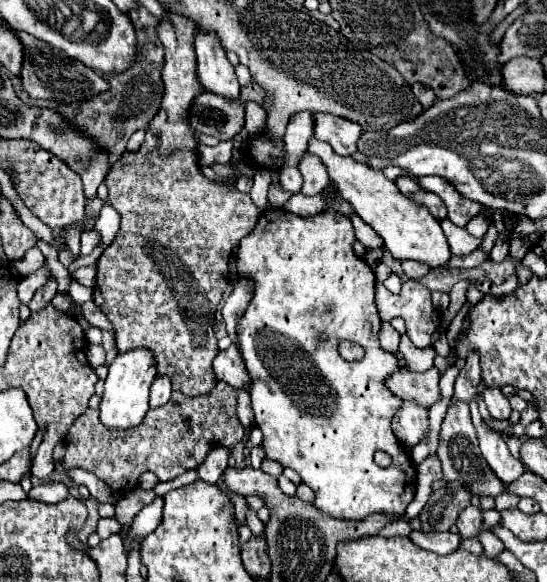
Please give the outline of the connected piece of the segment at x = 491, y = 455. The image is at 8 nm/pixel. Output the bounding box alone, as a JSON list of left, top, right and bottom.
[471,400,525,484]

